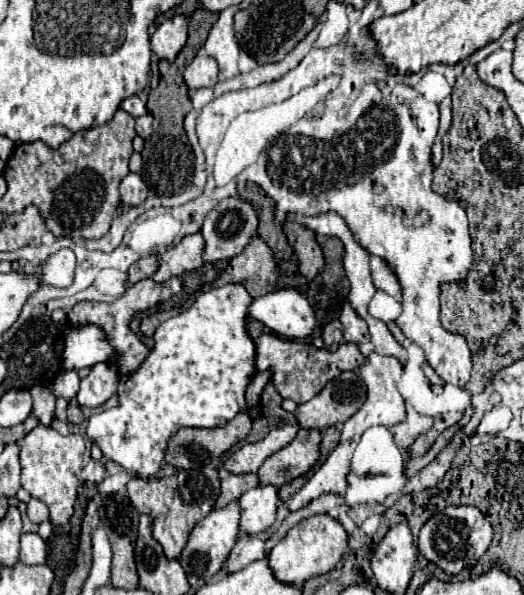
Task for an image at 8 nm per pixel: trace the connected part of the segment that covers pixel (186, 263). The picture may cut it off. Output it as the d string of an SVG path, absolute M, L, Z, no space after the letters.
M194 233L194 235L186 235L178 245L168 247L162 255L160 255L160 267L154 273L154 281L168 281L170 277L182 275L184 271L192 271L204 265L204 237L202 233Z

